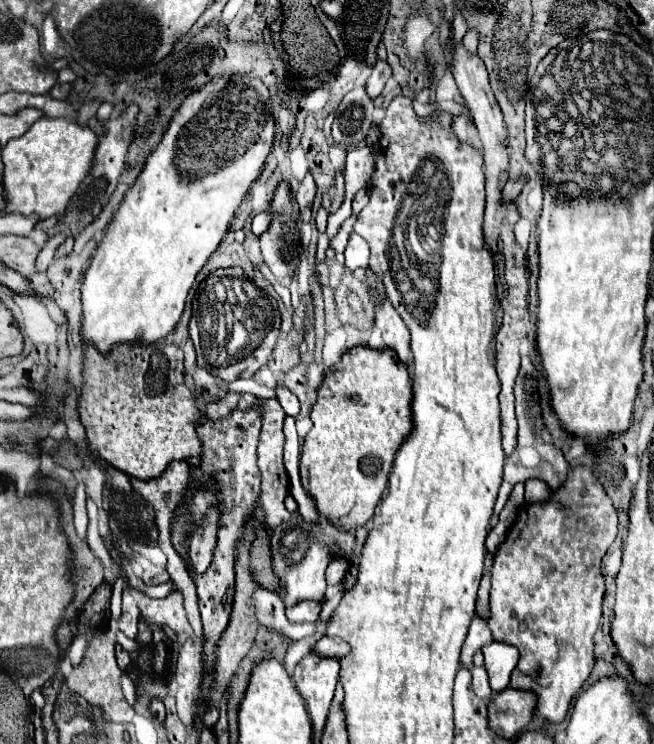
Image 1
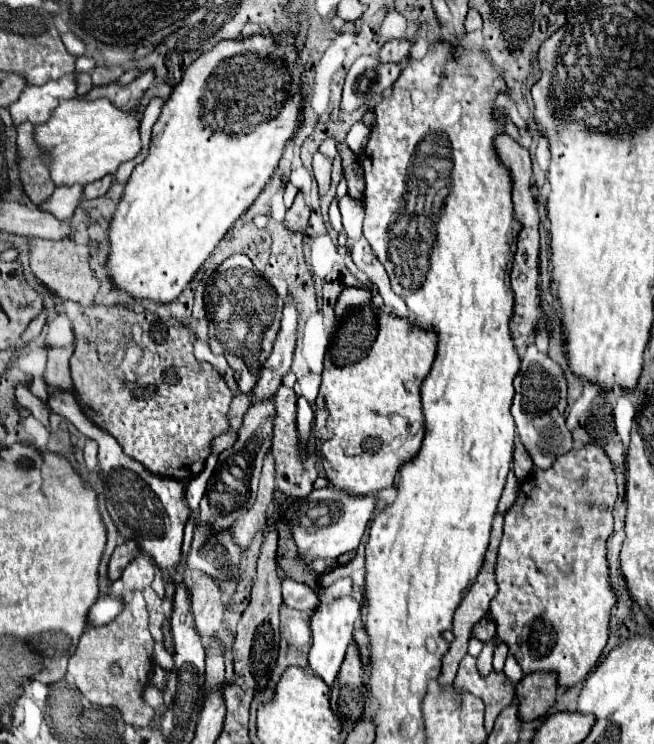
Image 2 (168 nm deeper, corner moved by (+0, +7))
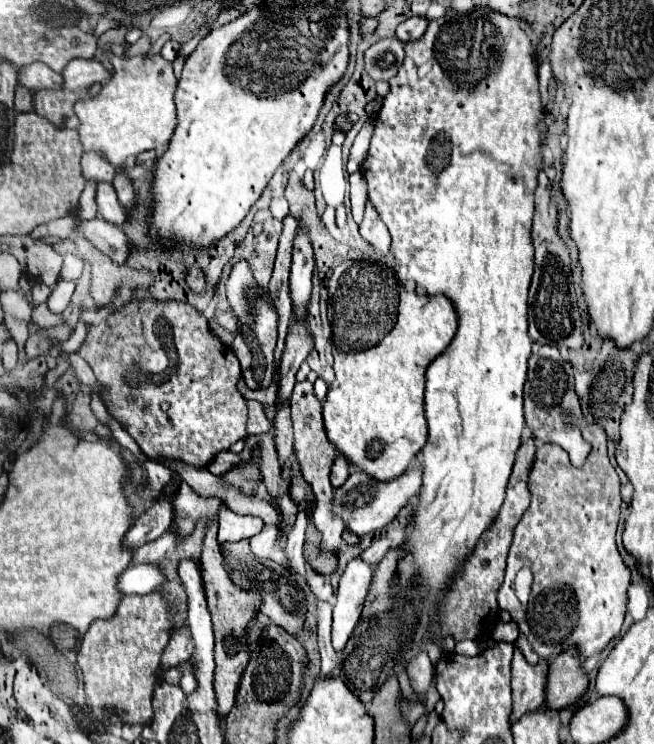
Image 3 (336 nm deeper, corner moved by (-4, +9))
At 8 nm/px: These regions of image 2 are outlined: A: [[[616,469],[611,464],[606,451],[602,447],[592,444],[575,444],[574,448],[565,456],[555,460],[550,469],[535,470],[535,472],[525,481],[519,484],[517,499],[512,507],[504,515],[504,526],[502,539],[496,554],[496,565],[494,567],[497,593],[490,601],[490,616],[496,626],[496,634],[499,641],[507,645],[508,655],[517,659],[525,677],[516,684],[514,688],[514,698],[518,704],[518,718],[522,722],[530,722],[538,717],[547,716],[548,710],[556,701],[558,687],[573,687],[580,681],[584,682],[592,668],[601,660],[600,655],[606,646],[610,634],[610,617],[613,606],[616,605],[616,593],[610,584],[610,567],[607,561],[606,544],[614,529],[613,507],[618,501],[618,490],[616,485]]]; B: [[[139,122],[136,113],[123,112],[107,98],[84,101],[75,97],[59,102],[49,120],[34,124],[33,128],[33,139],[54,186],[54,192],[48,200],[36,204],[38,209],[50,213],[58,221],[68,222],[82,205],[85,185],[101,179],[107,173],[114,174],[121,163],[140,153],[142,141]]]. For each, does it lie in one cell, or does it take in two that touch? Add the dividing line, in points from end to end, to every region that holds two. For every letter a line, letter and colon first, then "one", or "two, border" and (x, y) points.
A: two, border (525, 674), (533, 671), (553, 672), (558, 686)
B: two, border (83, 186), (76, 183), (70, 186), (54, 188)

